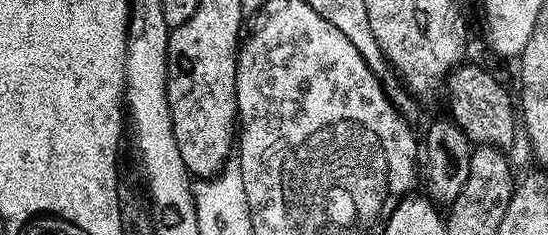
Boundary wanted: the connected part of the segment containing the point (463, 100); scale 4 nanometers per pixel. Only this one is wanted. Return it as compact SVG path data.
M461 64L447 75L448 106L452 109L451 121L467 134L473 143L481 146L511 147L518 132L514 102L508 99L504 86L488 70L480 66Z

